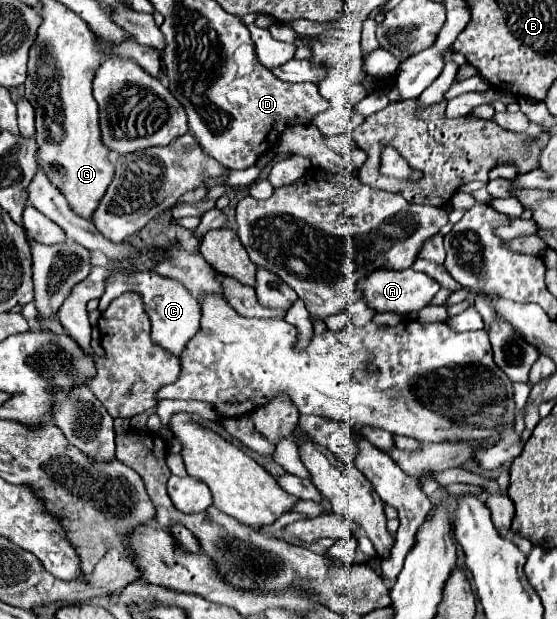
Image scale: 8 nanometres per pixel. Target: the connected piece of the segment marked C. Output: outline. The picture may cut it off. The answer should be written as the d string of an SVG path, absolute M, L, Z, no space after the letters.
M136 272L136 274L114 274L108 284L106 284L106 292L100 298L100 310L104 310L116 296L120 296L122 292L138 292L144 298L144 306L146 312L150 316L152 322L152 340L154 344L158 344L160 348L164 348L166 352L170 352L172 356L180 358L188 340L198 332L200 328L200 306L194 300L194 296L180 284L174 282L170 278L162 278L156 272Z

